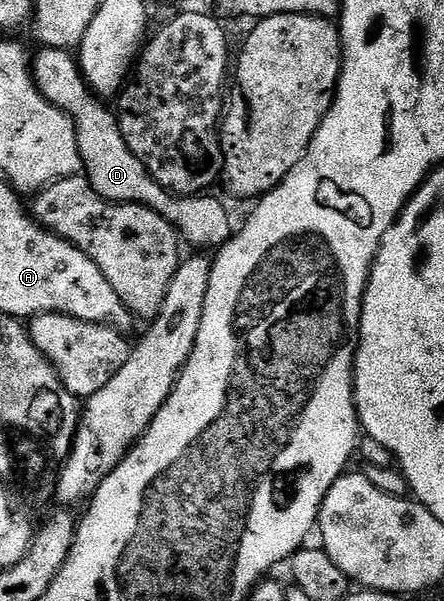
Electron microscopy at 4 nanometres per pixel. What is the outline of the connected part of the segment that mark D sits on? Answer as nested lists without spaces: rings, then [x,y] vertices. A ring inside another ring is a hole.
[[[45,47],[41,50],[31,63],[33,79],[45,99],[72,116],[83,173],[101,199],[110,203],[139,203],[153,209],[176,228],[184,242],[186,240],[191,246],[197,247],[193,249],[217,249],[228,243],[231,225],[224,205],[212,195],[177,196],[162,189],[150,176],[145,163],[127,148],[116,114],[93,94],[76,58],[72,58],[72,54],[64,48]]]

